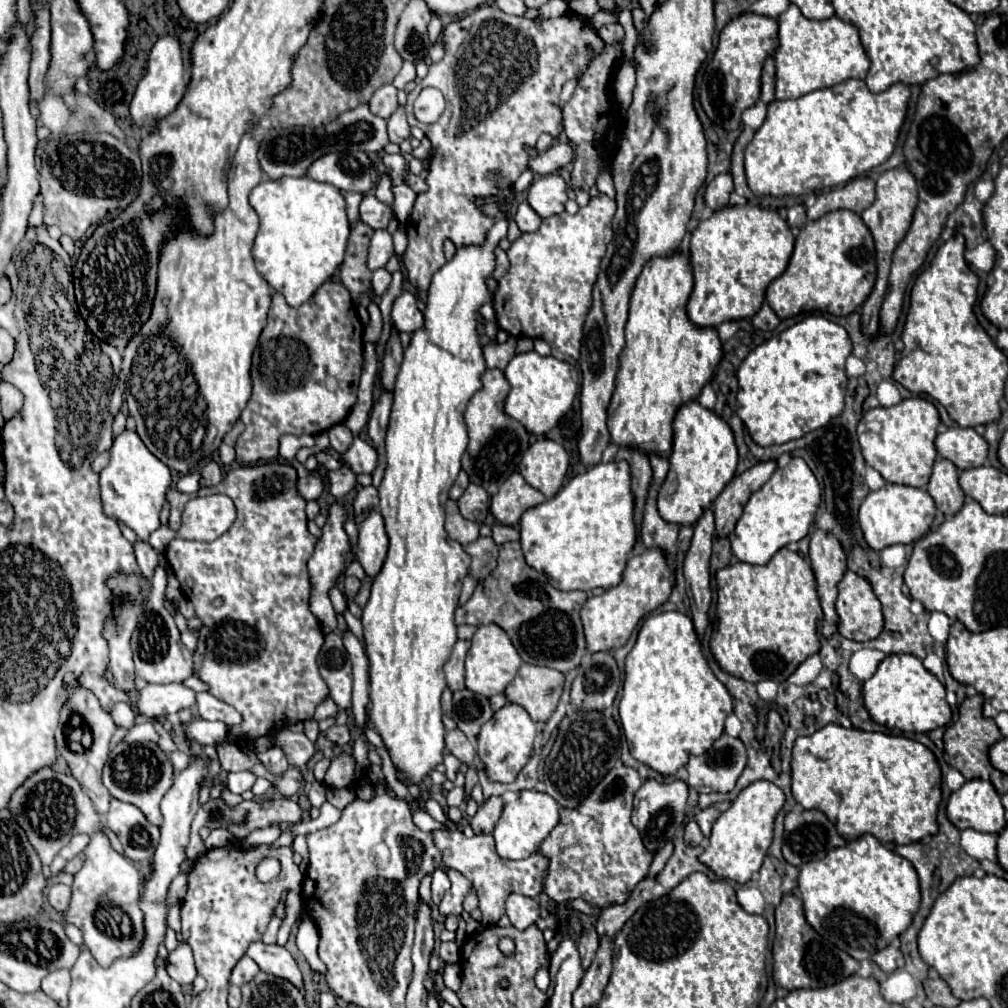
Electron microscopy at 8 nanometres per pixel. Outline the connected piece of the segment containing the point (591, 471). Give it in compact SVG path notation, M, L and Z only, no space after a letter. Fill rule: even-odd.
M626 460L606 462L588 468L584 474L574 476L554 498L530 508L520 520L520 542L526 562L544 572L560 590L594 590L612 588L622 582L626 562L636 546L636 522L634 522L634 494L630 488L630 464Z

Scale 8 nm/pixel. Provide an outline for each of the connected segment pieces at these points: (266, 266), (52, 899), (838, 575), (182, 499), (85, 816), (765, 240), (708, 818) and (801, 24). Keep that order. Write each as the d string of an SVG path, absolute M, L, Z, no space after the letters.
M308 176L280 178L276 182L262 180L250 194L250 206L260 218L260 230L252 246L252 258L256 262L256 268L276 292L284 294L290 306L298 308L318 290L318 286L322 286L334 274L334 270L344 260L344 250L350 234L344 198L334 186L316 182Z
M54 884L48 888L48 902L52 908L66 912L70 906L70 898L72 898L72 888L66 884Z
M814 528L810 532L810 560L812 560L812 570L816 574L816 580L818 580L818 596L820 596L824 618L832 626L838 626L840 618L836 614L834 602L838 598L836 586L846 572L844 550L830 532Z
M170 488L166 494L166 500L170 502L170 528L178 528L182 523L182 510L184 504L194 498L194 494L182 494L176 488Z
M44 768L32 774L32 778L28 778L28 782L24 782L24 786L20 786L12 794L10 810L12 814L16 814L16 820L26 830L32 846L36 846L42 864L50 864L54 856L70 842L70 838L80 832L104 832L114 850L120 854L124 852L116 834L110 828L106 828L96 810L92 810L92 802L88 802L88 796L80 790L80 784L72 776L56 772L52 768Z
M752 204L724 206L716 210L710 218L700 220L690 240L694 290L688 300L688 318L696 326L712 326L712 328L728 320L752 318L764 302L768 284L786 270L788 266L786 258L792 256L792 250L794 250L794 236L790 232L788 222L776 210L770 210L770 208L760 208Z
M718 802L718 804L712 804L712 806L708 806L706 810L700 810L700 814L696 814L696 822L698 822L698 826L702 828L702 832L704 832L704 836L706 838L710 838L710 830L712 830L712 824L718 820L718 816L722 814L722 812L726 812L730 808L730 802Z
M790 4L788 10L778 16L778 24L780 46L774 54L778 100L800 98L808 92L836 86L848 78L866 78L870 60L854 24L848 24L838 16L826 20L808 20L794 4Z

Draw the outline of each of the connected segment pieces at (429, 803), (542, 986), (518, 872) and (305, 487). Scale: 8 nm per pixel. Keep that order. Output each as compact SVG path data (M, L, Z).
M432 798L424 800L424 808L426 808L426 812L428 812L432 818L436 818L438 822L442 822L442 824L446 824L450 830L454 830L454 824L448 820L448 816L442 812L442 808L440 808L440 804L438 804L436 800L432 800Z
M545 966L541 967L534 977L537 988L543 992L547 991L551 983L548 969L549 968Z
M436 830L434 842L436 842L438 850L442 852L444 864L448 868L458 870L460 874L464 874L472 882L472 886L478 894L478 900L480 900L478 908L482 910L482 920L486 926L496 924L504 916L504 902L512 892L536 898L544 890L544 878L548 872L548 858L542 856L540 852L534 852L532 856L528 856L524 860L516 860L516 862L504 860L496 854L492 834L474 834L472 838L468 838L464 832L460 836L450 830Z
M318 470L316 474L308 474L306 478L298 480L298 492L304 500L316 500L322 494L324 486L326 486L324 470Z

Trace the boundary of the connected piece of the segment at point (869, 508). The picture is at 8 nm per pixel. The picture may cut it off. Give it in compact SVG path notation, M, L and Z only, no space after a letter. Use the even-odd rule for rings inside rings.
M886 484L884 488L870 492L860 506L860 528L872 550L882 550L892 544L910 544L926 536L934 522L936 506L932 496L924 488Z

